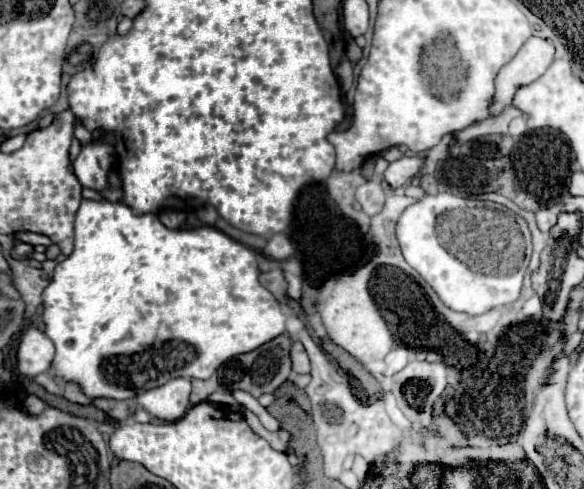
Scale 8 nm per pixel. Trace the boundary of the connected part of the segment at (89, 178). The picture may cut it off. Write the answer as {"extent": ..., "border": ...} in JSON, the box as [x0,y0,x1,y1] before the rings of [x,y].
{"extent":[73,144,113,192],"border":[[[89,144],[83,146],[79,156],[73,162],[73,172],[83,188],[101,192],[107,188],[107,174],[113,160],[111,144]]]}

